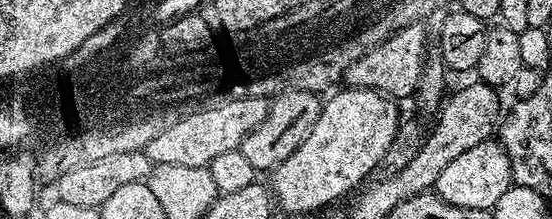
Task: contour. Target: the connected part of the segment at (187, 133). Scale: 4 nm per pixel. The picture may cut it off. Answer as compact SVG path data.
M226 97L223 103L215 102L202 115L195 115L193 118L182 115L173 130L165 131L145 147L146 156L154 165L167 163L209 167L212 160L220 157L220 153L241 148L246 134L256 129L260 121L264 121L267 106L266 99L251 99L249 102L242 103L235 101L233 97Z

